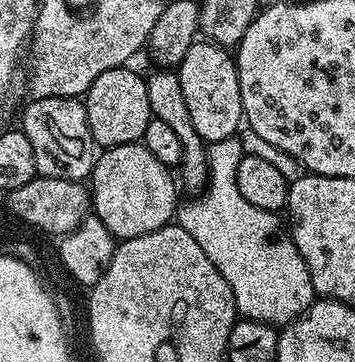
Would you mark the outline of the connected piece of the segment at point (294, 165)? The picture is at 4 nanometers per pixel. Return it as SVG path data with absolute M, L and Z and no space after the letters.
M246 130L241 133L242 144L237 135L232 135L227 140L221 140L209 145L208 159L210 162L210 178L206 181L206 187L197 193L190 201L183 203L176 212L176 222L200 245L200 250L212 258L212 266L224 274L224 282L234 295L234 306L239 317L247 320L263 320L266 324L285 326L297 320L302 313L309 310L316 299L316 293L312 286L312 278L308 274L308 266L304 258L300 258L300 250L296 250L294 240L290 237L287 225L278 221L279 217L268 210L260 210L260 206L252 206L252 202L244 199L244 194L236 186L236 170L240 166L245 155L264 158L271 166L276 166L280 174L284 174L287 182L299 180L304 175L302 163L292 154L284 154L284 150L276 150L260 134Z

